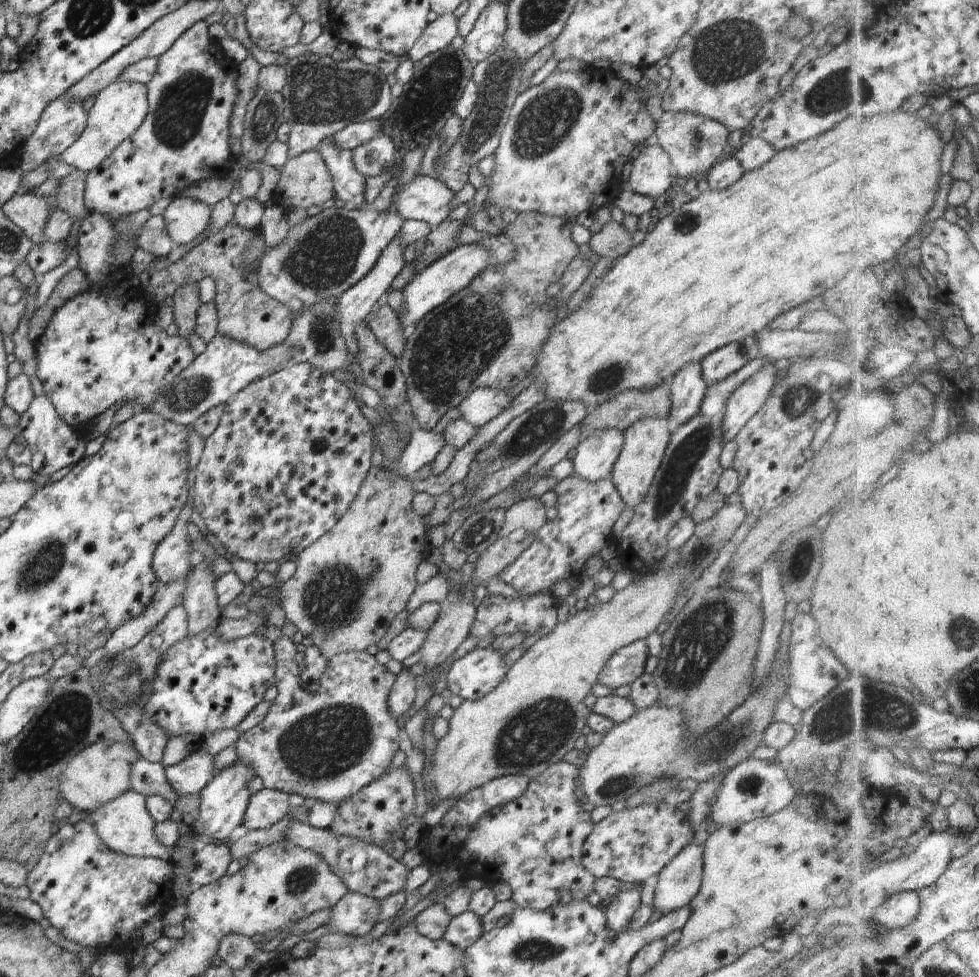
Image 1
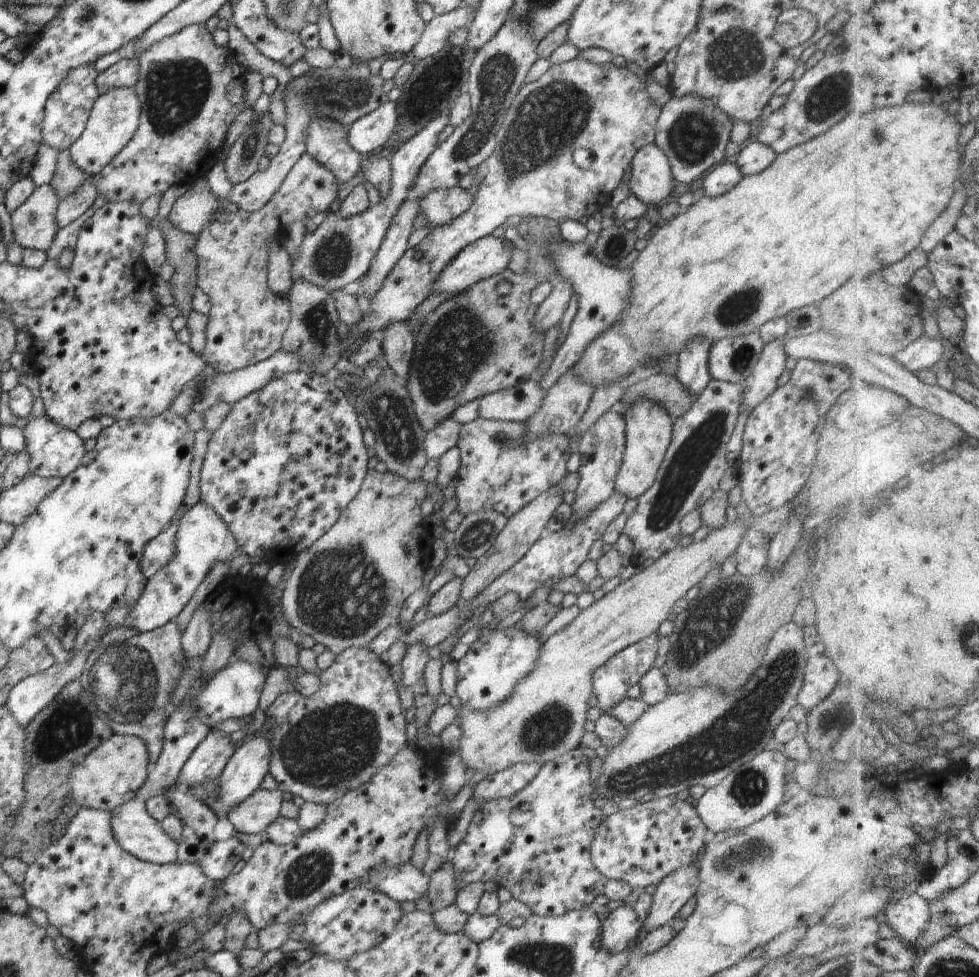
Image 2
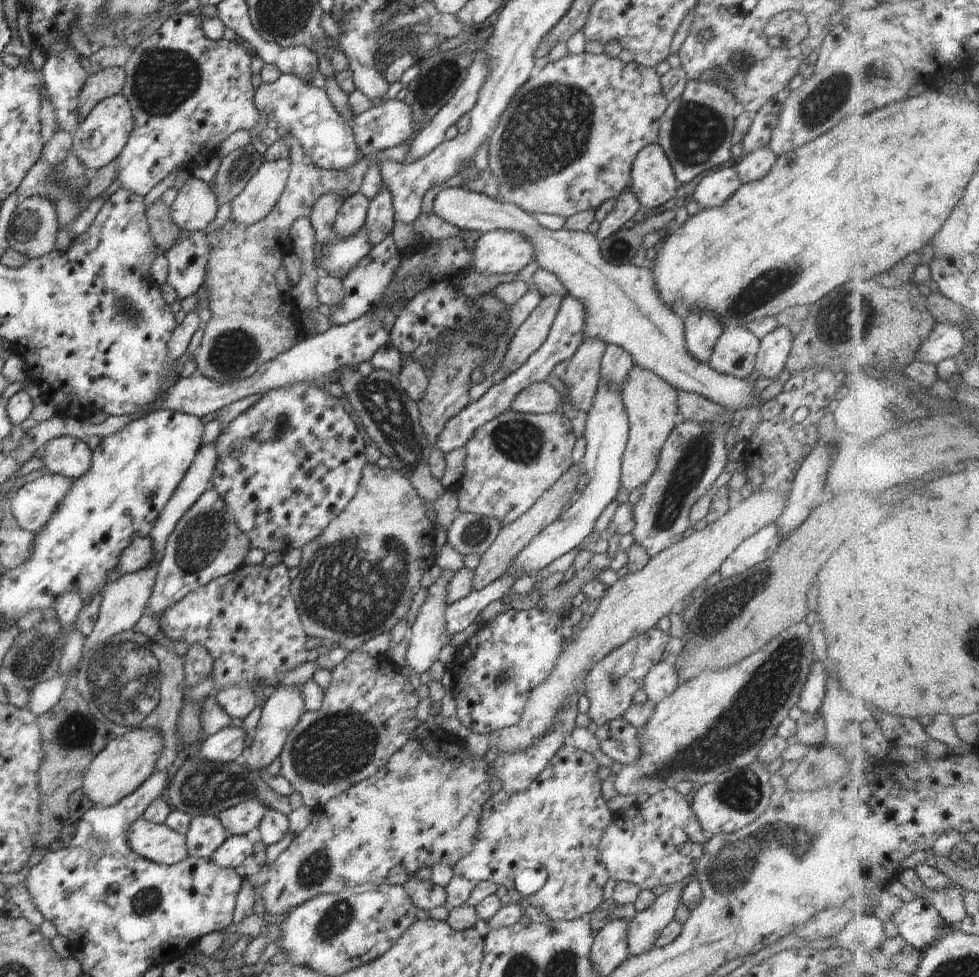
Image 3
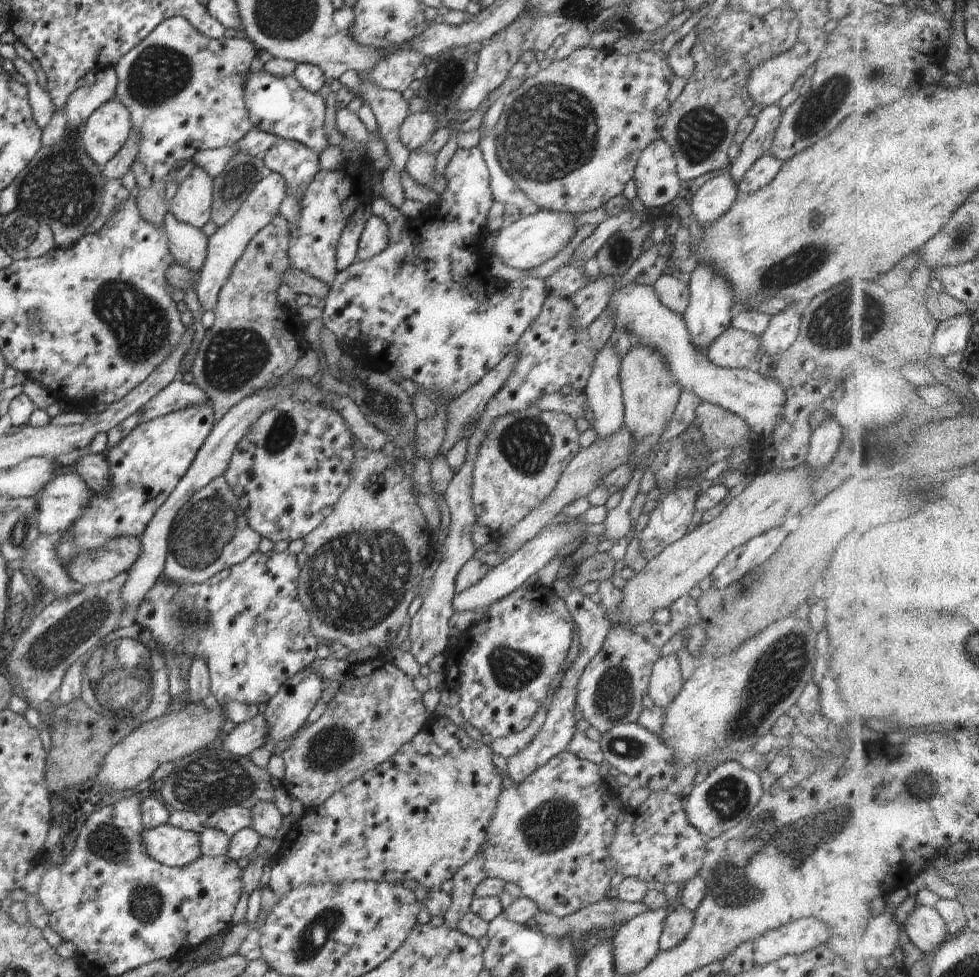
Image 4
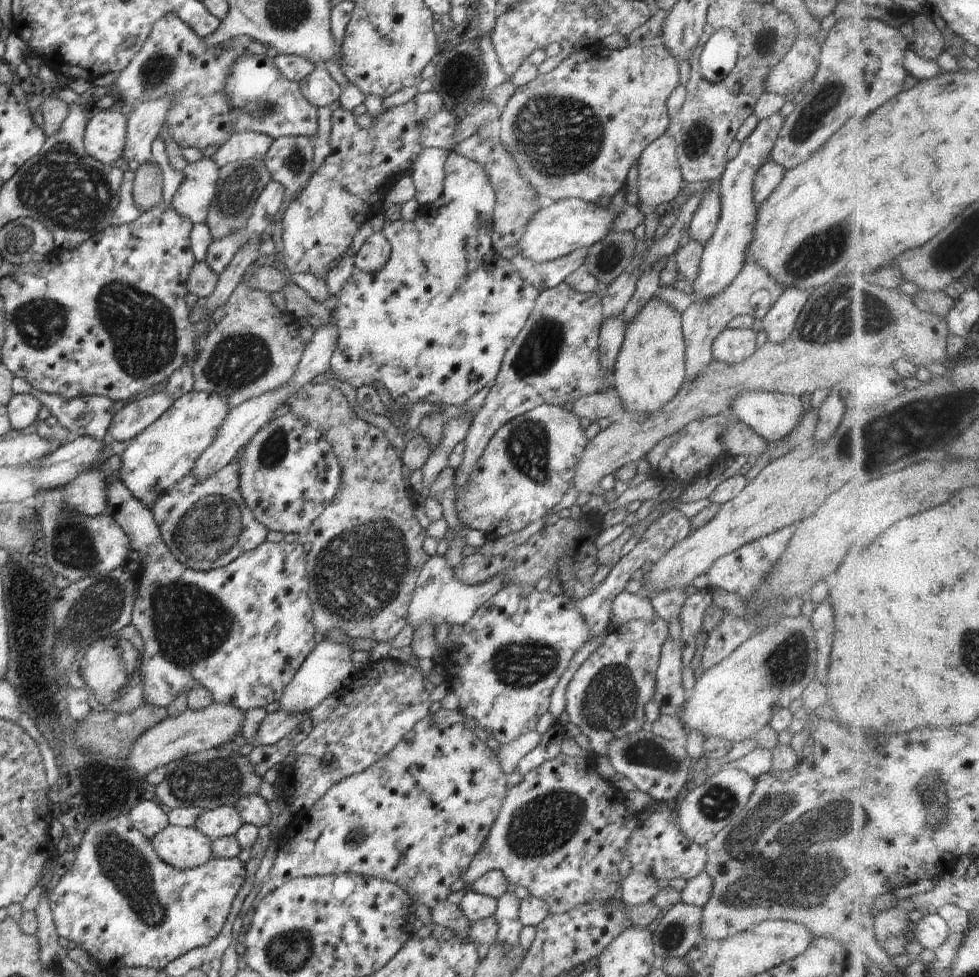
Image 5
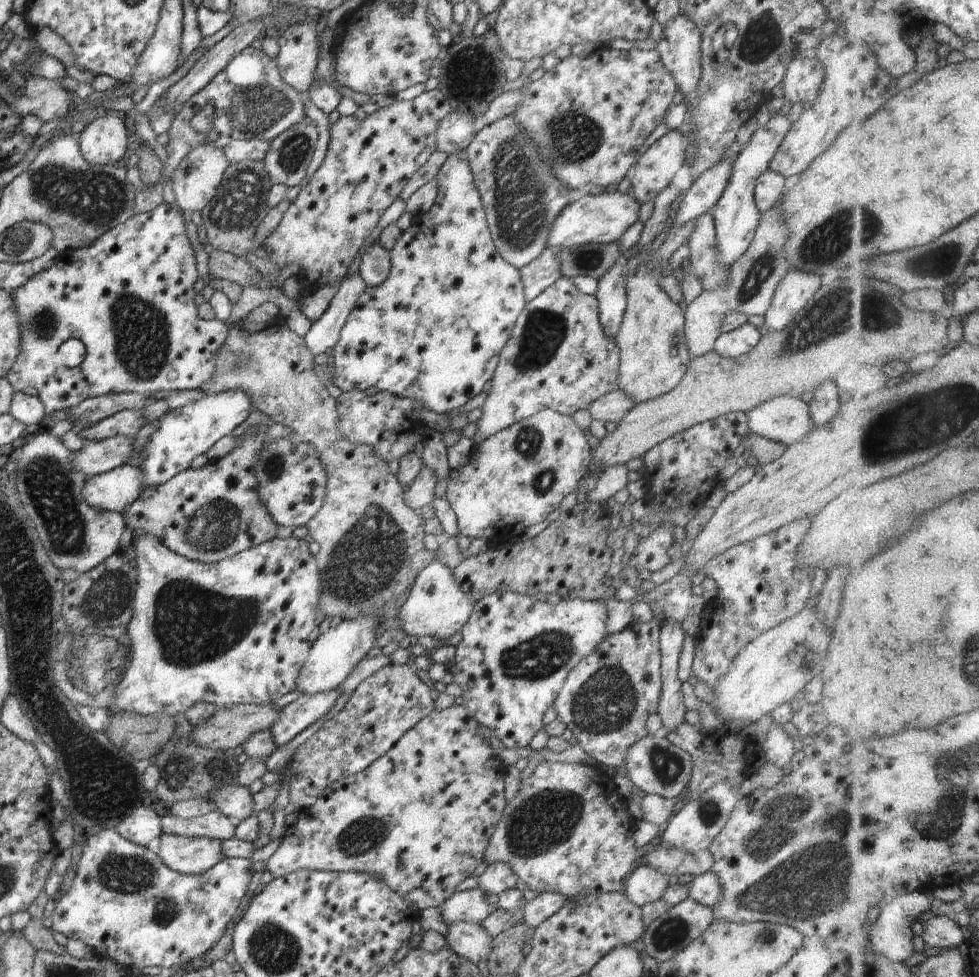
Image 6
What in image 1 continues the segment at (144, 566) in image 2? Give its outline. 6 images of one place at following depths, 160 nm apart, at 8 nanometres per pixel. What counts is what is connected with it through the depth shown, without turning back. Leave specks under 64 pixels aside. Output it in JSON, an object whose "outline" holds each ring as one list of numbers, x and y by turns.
{"outline":[[193,497,183,506,170,534,157,544,152,555,152,570,158,581,169,583,190,574,195,554,188,538,186,525,192,516]]}

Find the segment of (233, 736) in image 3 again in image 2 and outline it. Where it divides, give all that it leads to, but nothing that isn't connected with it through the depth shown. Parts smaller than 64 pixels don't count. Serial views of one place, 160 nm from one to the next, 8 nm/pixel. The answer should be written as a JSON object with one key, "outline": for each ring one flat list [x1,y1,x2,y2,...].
{"outline":[[208,733,184,763,177,780,178,786,182,784,188,788,217,779,234,754,235,748,229,735]]}

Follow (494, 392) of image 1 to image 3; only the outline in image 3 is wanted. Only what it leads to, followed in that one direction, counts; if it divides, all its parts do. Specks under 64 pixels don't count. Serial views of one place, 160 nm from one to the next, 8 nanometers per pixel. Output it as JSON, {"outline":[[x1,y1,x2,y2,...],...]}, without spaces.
{"outline":[[541,382,519,392,509,410,528,414,553,413,560,410,561,404,560,393,549,382]]}

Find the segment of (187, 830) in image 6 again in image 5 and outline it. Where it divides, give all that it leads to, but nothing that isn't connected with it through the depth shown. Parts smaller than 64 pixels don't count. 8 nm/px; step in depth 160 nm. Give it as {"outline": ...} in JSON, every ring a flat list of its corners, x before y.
{"outline":[[222,805,204,811,195,822,194,828,213,840,235,836,235,832,243,823,241,816,233,806]]}

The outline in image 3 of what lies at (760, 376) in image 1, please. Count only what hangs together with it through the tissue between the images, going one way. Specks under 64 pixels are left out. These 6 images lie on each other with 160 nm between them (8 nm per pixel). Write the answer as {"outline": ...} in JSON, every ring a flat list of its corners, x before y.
{"outline":[[778,325,769,335,761,340,755,358,755,370,759,376,778,377,785,369,788,355,793,345,793,334,785,326]]}

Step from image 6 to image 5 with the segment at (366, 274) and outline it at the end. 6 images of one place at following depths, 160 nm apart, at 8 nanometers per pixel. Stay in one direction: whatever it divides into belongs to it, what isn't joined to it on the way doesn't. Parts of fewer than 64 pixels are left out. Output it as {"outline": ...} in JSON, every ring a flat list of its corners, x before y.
{"outline":[[382,231,368,236,354,257,355,268,365,273,378,272,387,262,391,244]]}

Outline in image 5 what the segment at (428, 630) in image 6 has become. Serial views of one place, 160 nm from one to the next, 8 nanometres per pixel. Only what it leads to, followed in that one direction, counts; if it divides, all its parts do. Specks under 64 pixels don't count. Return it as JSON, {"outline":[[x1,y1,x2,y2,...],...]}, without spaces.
{"outline":[[436,554,428,559,418,575,415,591,409,604,407,624,410,624,414,630,424,623,432,623,436,626,438,623,446,622,451,626,456,626,456,624,464,626,487,600,508,584,508,579,499,576,479,585,464,584,454,578,453,569,449,568,445,556]]}

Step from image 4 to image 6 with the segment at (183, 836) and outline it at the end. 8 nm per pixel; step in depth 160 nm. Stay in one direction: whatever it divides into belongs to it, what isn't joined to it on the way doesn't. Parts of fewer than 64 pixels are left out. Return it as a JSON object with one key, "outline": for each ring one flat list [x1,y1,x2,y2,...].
{"outline":[[160,835,156,852,172,870,185,875,199,875,218,864,224,856,221,840,208,837]]}

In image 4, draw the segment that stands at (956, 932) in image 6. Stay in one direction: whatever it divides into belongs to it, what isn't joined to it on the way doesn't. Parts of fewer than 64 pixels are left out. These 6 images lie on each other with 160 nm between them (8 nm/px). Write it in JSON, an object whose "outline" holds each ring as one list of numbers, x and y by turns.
{"outline":[[918,904,904,928,923,952,931,957,951,936,946,919,932,905]]}

